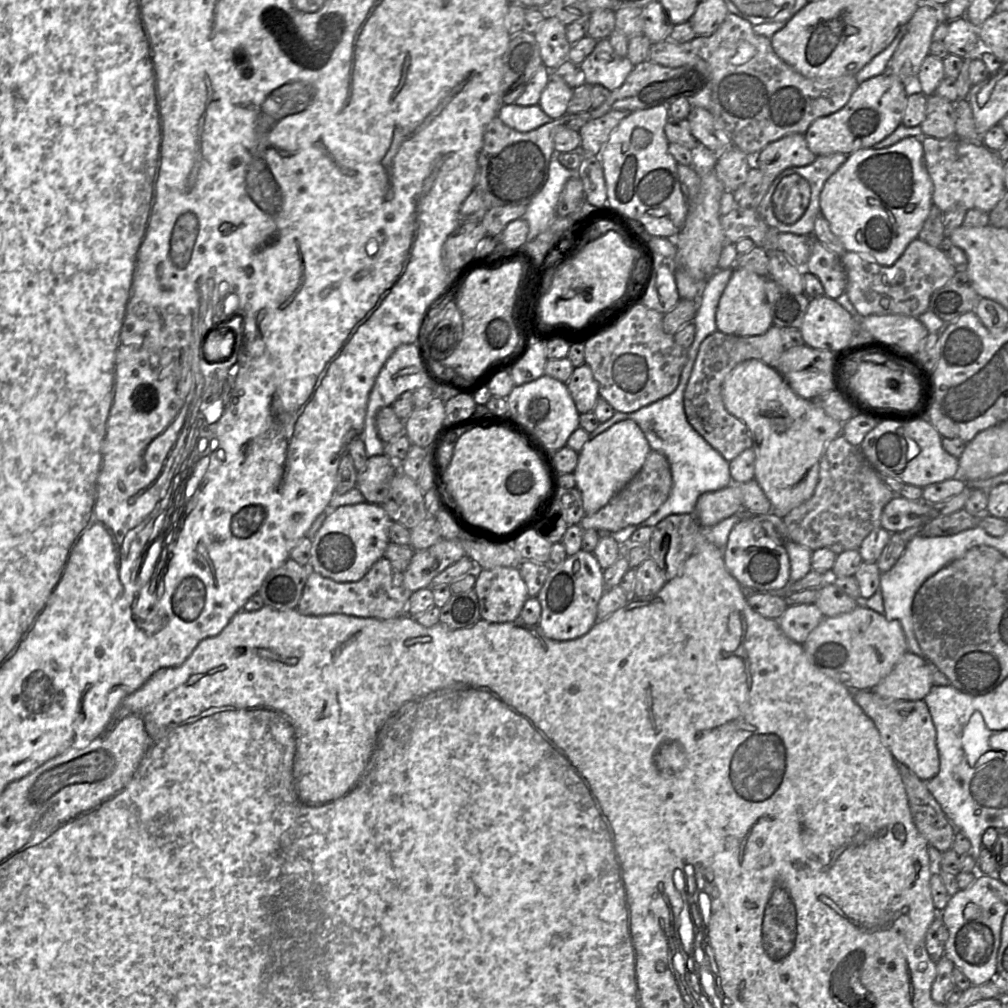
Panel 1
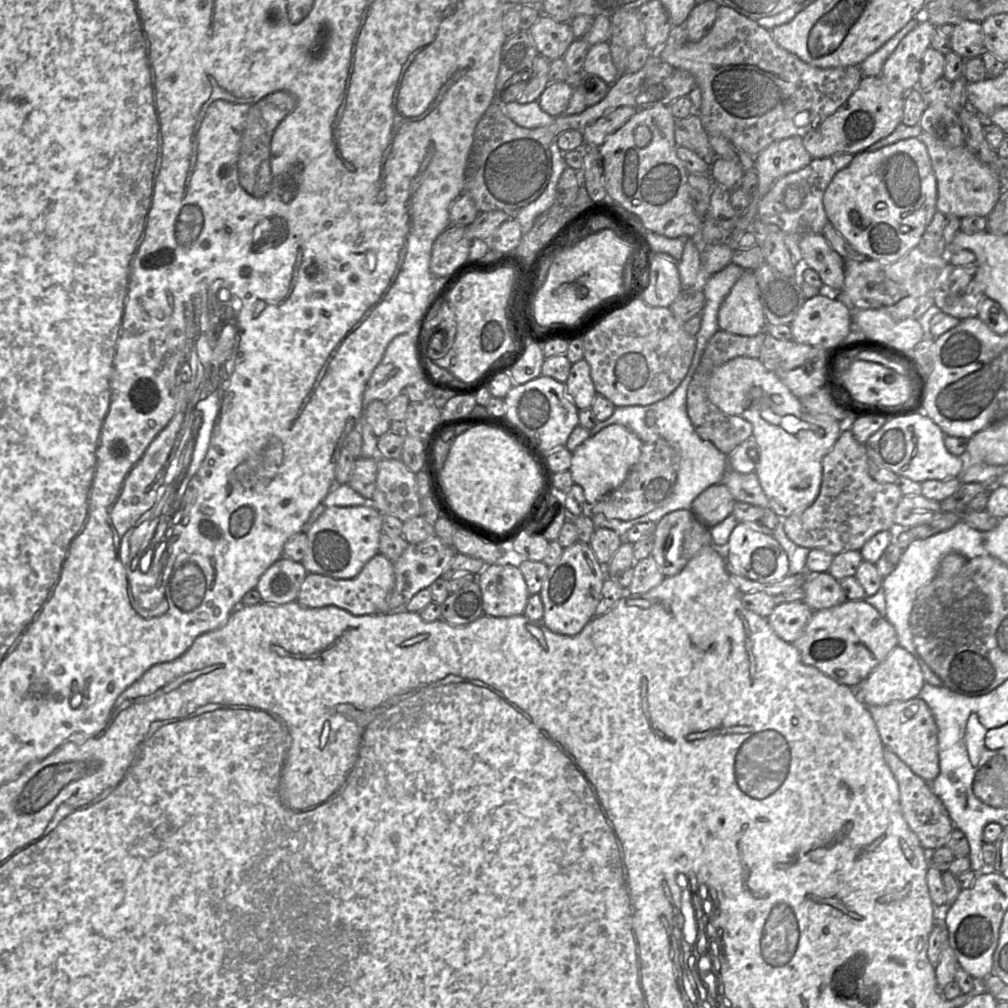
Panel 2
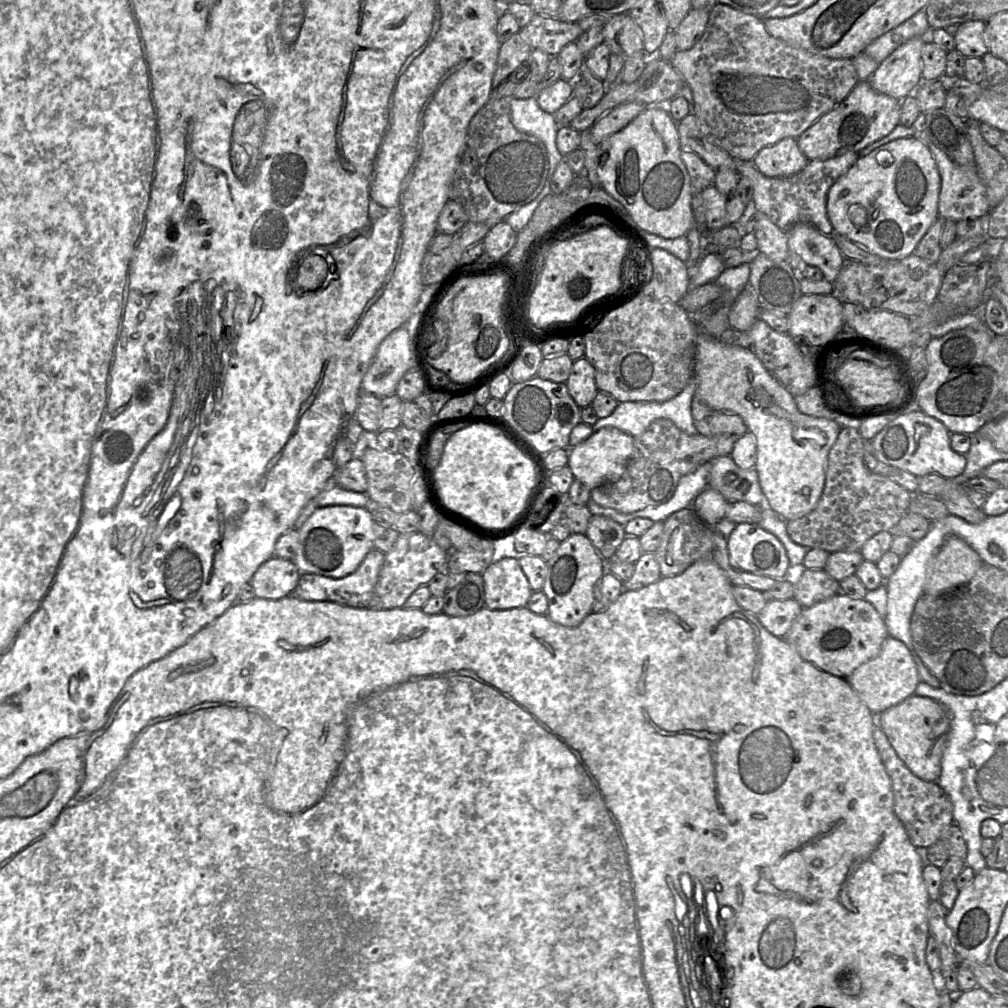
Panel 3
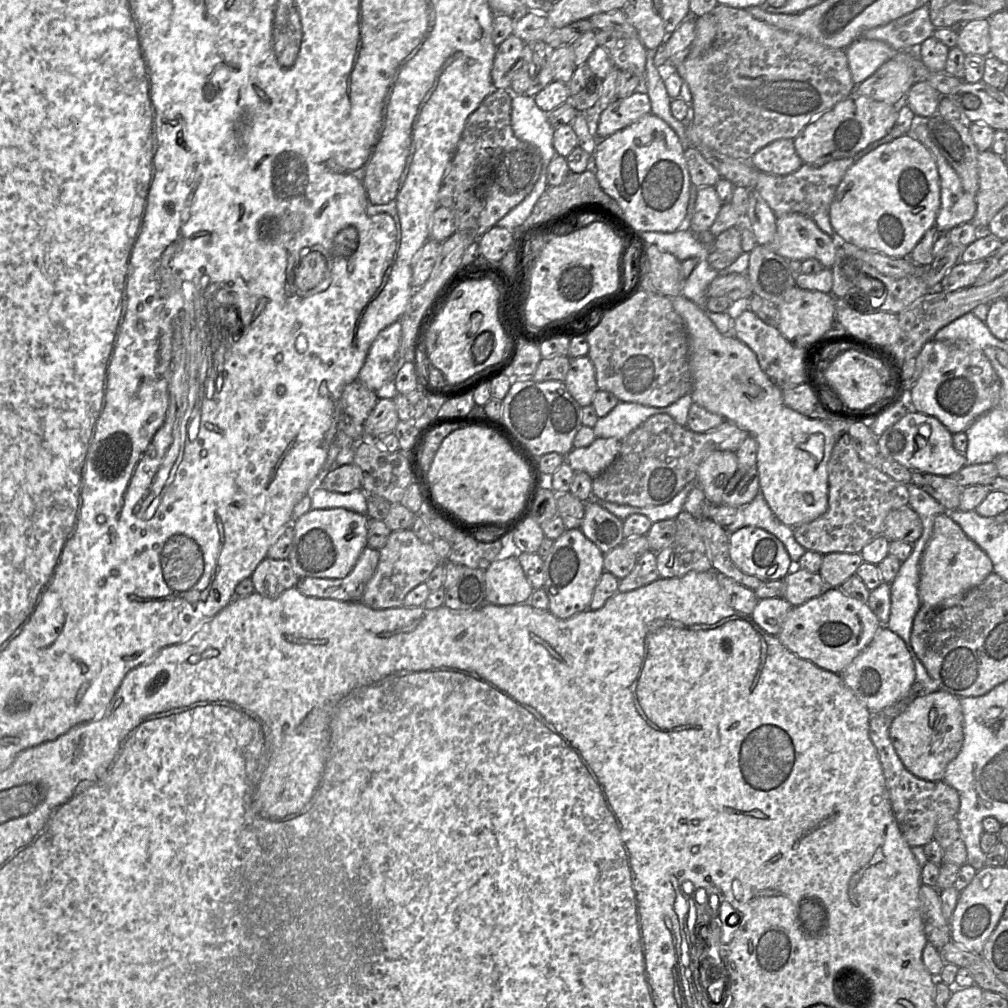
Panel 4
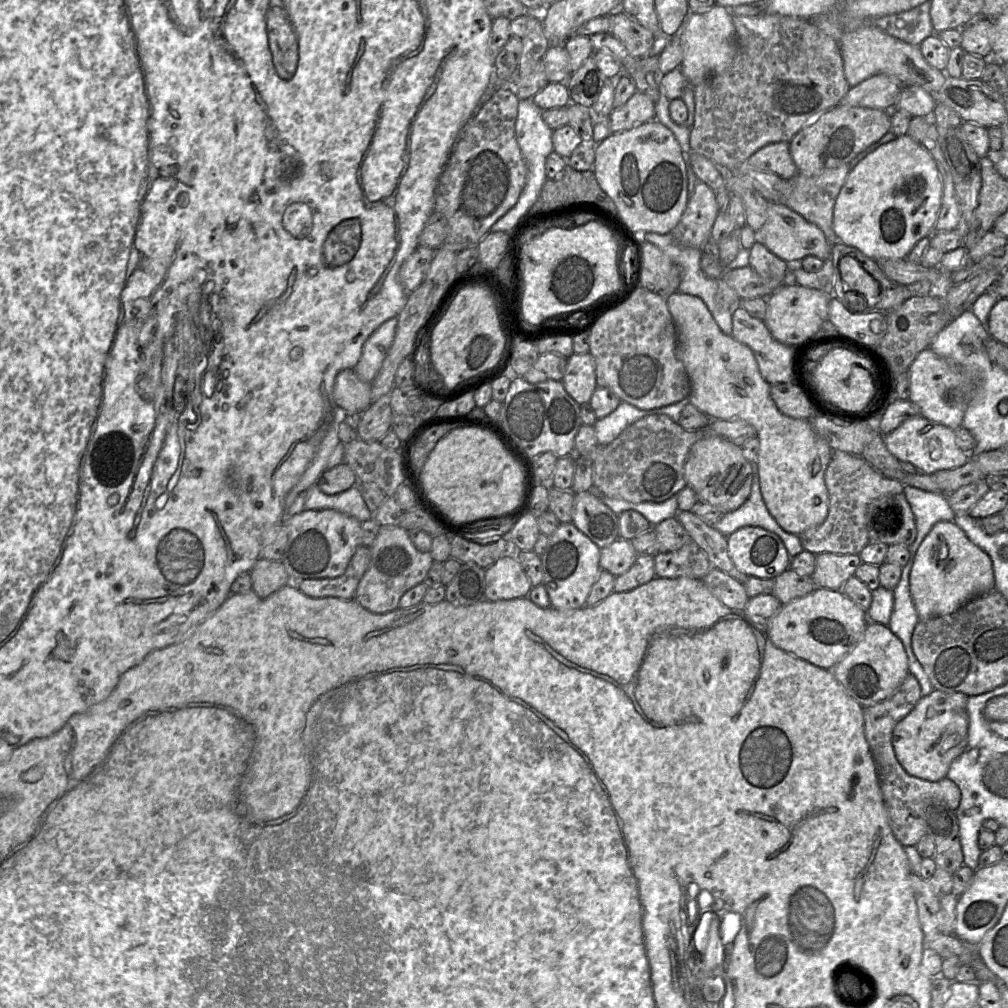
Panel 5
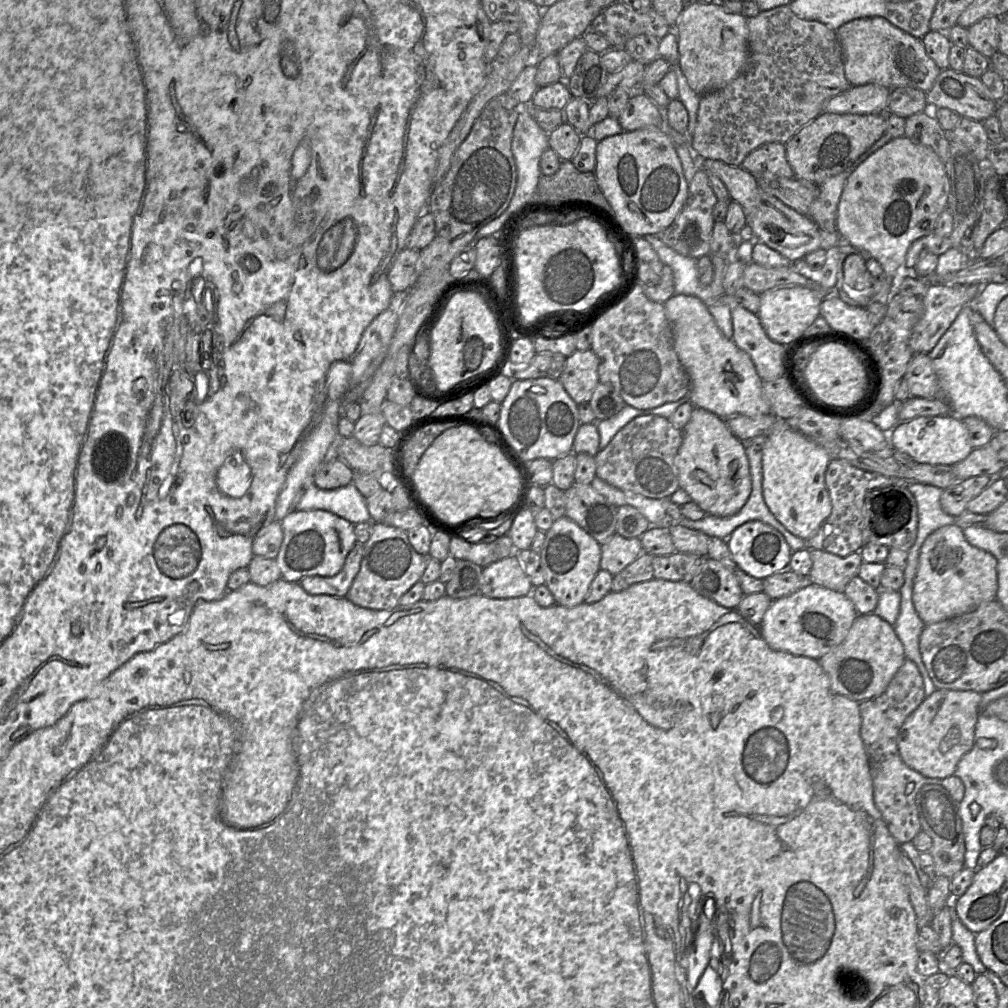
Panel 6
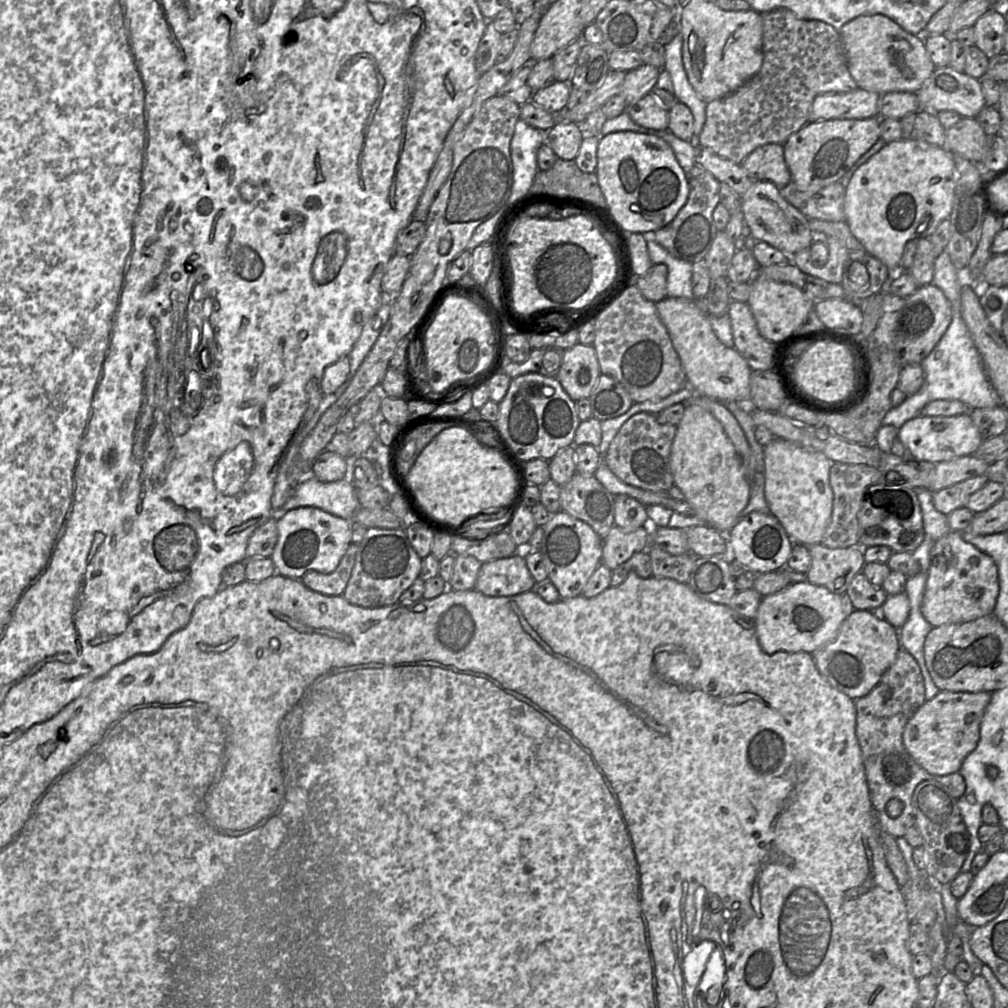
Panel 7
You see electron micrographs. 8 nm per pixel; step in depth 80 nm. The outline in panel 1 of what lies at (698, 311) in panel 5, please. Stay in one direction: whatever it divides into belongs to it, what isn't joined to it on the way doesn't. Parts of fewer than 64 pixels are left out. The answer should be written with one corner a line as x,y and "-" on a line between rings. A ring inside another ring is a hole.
757,359
745,360
737,364
733,370
726,376
722,385
722,399
726,410
742,422
744,422
751,431
753,439
753,448
755,452
755,477
759,486
764,491
765,495
769,499
772,507
772,511
775,515
785,517
792,509
798,507
803,502
809,500
814,494
815,488
819,478
819,466
821,456
826,446
842,433
843,423
834,419
825,413
823,409
814,405
811,400
805,400
798,396
788,385
782,375
773,367
763,363

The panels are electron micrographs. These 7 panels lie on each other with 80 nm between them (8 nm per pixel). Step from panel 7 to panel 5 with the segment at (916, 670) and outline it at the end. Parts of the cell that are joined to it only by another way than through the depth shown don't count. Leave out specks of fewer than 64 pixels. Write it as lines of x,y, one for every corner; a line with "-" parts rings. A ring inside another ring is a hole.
909,673
902,684
887,699
863,707
864,732
876,764
887,817
896,839
904,846
916,846
927,834
926,810
929,805
945,805
956,811
961,801
960,788
950,779
927,781
908,774
896,758
892,734
896,724
907,716
922,698
917,678

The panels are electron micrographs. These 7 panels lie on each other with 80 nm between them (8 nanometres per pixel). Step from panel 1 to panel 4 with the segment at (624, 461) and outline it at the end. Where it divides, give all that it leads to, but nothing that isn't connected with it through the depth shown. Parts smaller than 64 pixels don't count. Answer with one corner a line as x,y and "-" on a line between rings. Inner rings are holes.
596,438
589,446
573,448
565,461
575,472
585,472
592,478
600,475
616,458
621,440

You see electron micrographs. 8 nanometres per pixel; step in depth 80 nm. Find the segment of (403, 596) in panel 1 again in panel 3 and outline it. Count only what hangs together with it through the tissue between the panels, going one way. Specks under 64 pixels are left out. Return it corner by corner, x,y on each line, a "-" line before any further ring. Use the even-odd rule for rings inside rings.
373,548
360,566
345,577
332,578
320,574
303,573
292,594
305,601
330,601
354,608
369,607
384,560
385,554

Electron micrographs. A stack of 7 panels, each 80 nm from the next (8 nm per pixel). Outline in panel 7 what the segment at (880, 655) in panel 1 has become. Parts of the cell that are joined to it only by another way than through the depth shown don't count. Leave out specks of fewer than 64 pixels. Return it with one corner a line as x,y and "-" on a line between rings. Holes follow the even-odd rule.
805,581
791,583
777,593
763,596
753,623
759,645
765,653
812,654
837,637
841,624
854,610
847,594
839,595

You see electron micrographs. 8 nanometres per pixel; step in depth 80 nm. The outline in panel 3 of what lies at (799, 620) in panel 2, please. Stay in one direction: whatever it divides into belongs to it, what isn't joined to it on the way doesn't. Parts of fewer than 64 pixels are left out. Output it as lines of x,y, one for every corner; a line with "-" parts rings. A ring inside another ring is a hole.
794,598
768,601
758,619
772,635
784,638
802,609

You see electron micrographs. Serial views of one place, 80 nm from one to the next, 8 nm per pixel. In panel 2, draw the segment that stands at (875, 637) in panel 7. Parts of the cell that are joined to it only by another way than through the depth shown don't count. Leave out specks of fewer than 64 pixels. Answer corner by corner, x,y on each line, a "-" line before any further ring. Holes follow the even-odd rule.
897,645
869,676
855,688
866,706
880,706
916,698
924,684
924,676
916,658
905,648

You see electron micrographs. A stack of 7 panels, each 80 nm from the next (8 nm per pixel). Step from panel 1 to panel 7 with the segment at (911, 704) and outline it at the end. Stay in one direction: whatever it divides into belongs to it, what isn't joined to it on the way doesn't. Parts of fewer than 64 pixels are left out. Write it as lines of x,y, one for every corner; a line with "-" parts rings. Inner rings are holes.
939,691
931,700
919,707
907,722
903,731
903,744
909,755
928,773
944,776
959,772
964,759
977,747
980,724
991,700
991,692

